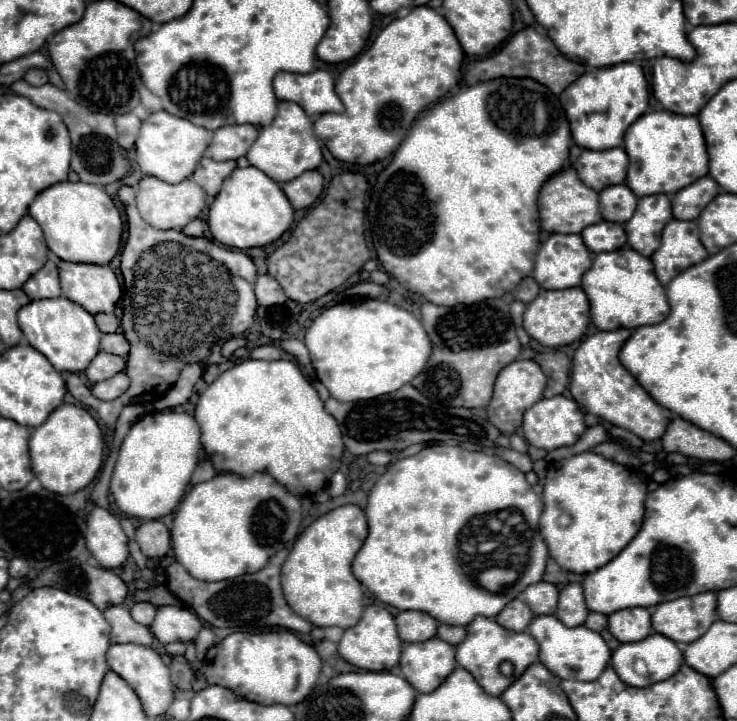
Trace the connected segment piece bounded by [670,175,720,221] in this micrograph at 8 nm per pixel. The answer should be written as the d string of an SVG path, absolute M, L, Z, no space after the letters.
M702 177L698 181L694 181L692 185L684 187L682 191L674 193L672 199L672 213L676 219L698 219L698 215L702 213L704 205L708 205L708 201L712 201L718 195L718 185L716 181L712 181L712 177Z

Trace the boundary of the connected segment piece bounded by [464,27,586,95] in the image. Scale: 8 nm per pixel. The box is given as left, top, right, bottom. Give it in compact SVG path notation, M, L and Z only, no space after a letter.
M526 27L522 31L518 31L498 53L478 59L478 61L470 61L466 65L466 75L464 75L464 85L474 85L480 81L490 81L496 77L532 77L534 81L538 81L540 85L548 87L554 95L560 95L568 85L572 85L572 81L576 81L576 77L582 77L586 73L584 65L578 65L570 59L566 59L554 45L552 41L538 33L532 27Z

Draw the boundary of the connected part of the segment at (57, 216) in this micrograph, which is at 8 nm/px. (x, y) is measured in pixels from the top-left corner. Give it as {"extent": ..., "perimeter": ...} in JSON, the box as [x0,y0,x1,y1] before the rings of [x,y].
{"extent":[30,181,122,265],"perimeter":[[[82,181],[56,183],[38,193],[38,197],[30,205],[30,215],[42,227],[50,251],[56,253],[62,261],[108,265],[120,249],[122,217],[114,201],[100,185]]]}

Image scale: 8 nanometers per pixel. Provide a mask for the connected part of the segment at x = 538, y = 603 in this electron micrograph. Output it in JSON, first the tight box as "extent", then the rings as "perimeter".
{"extent":[520,581,558,615],"perimeter":[[[546,581],[530,585],[520,599],[534,611],[534,615],[552,615],[558,605],[558,587]]]}

